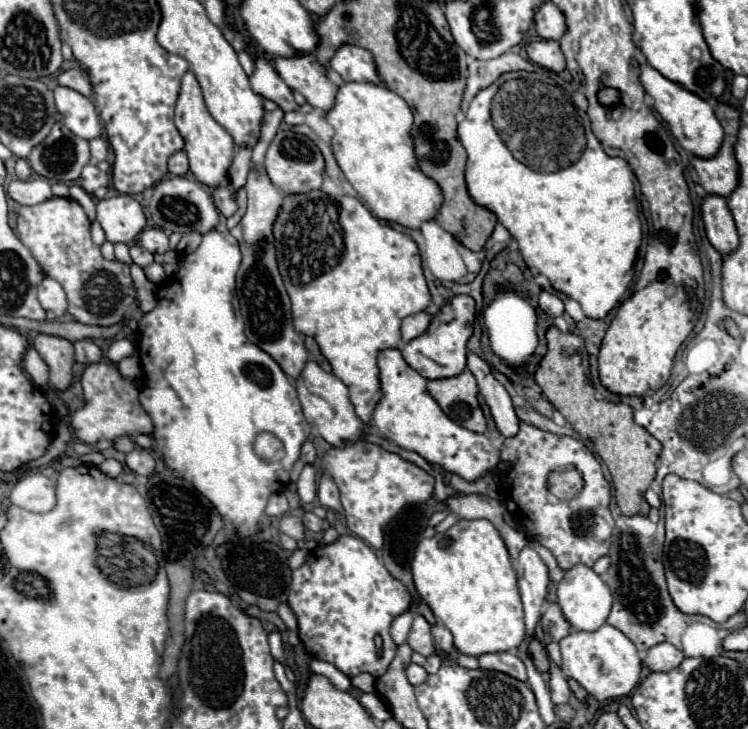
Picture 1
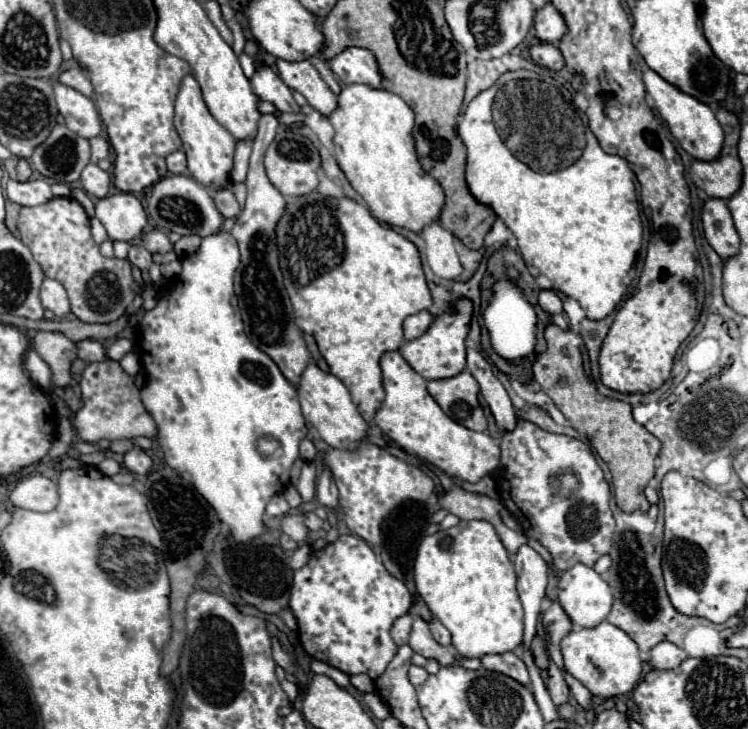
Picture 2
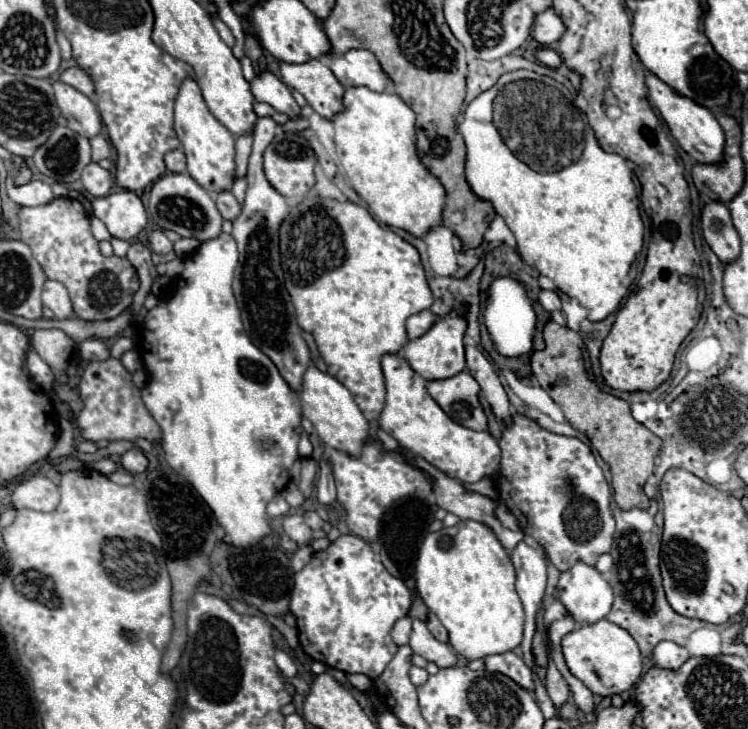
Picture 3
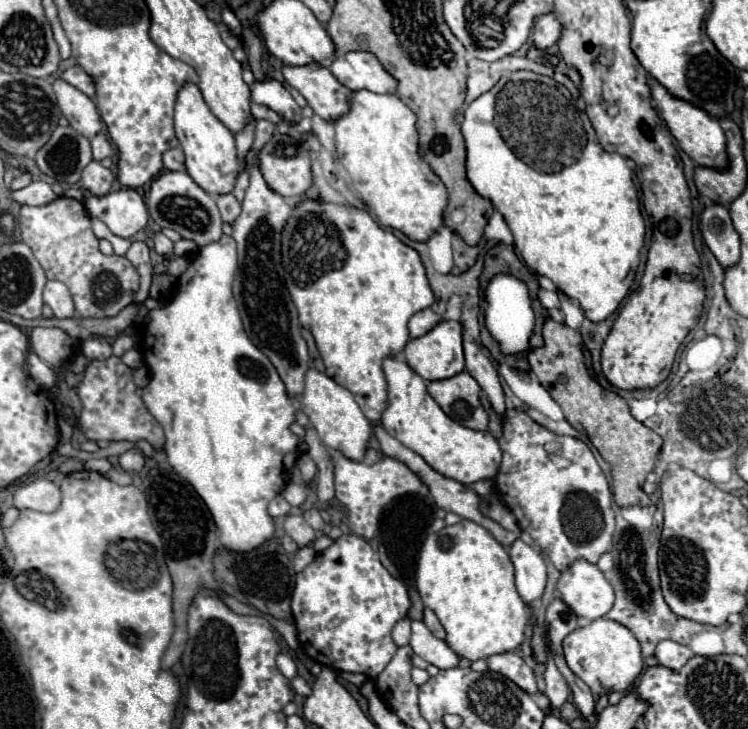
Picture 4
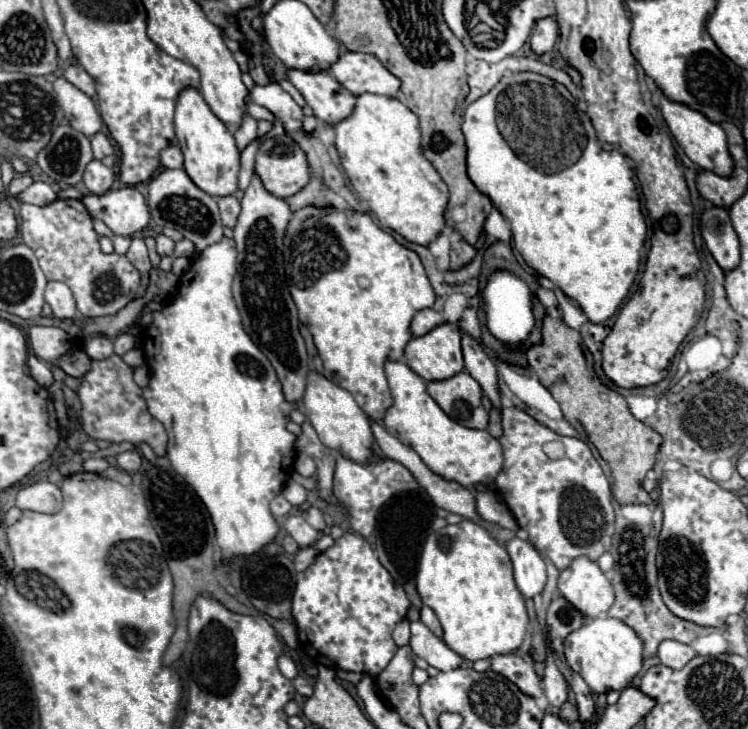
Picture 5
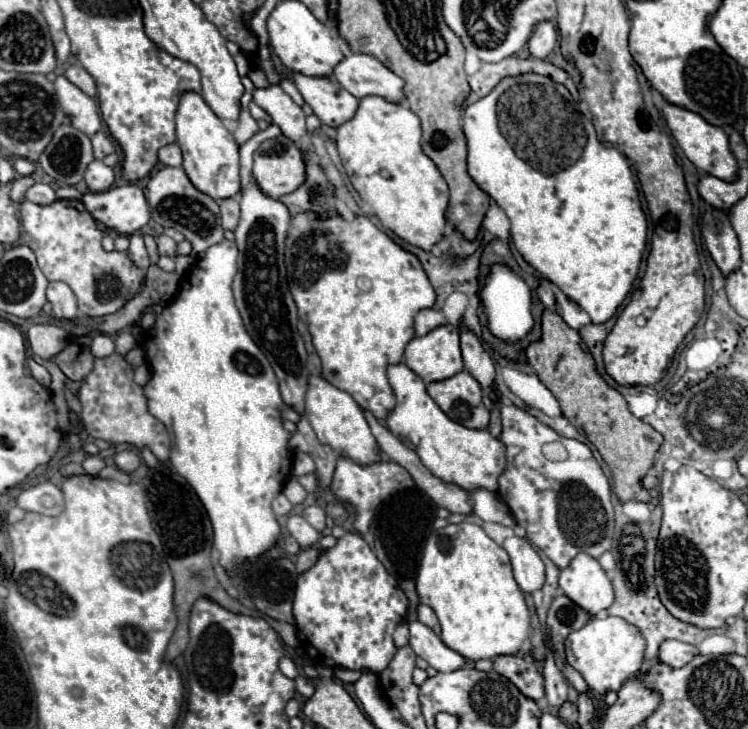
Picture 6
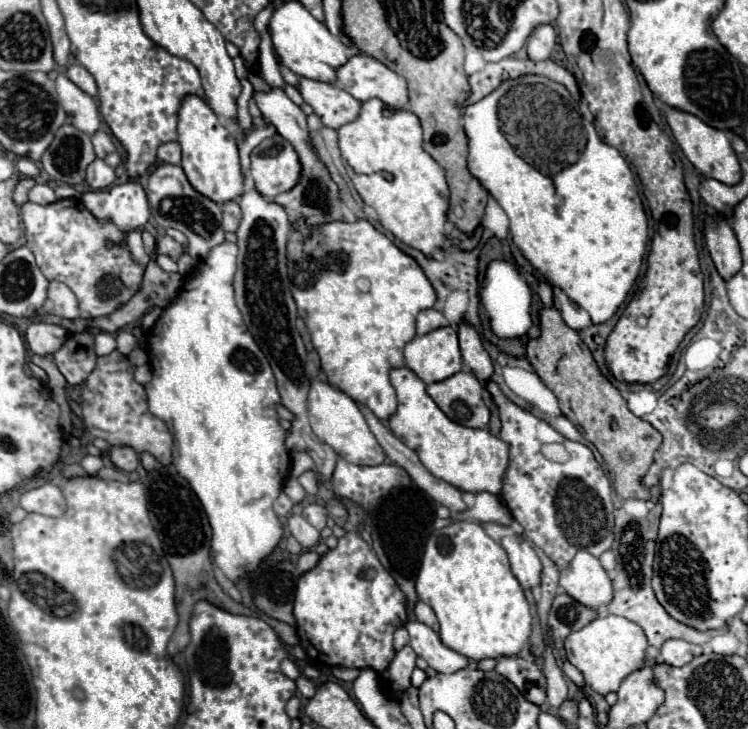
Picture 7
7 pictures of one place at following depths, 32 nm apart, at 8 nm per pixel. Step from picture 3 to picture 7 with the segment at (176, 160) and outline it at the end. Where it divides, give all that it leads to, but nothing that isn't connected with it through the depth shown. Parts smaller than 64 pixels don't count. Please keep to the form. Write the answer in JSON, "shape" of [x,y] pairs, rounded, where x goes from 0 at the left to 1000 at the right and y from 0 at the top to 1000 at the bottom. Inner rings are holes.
{"shape":[[[238,195],[214,198],[214,203],[211,203],[211,222],[238,225],[241,222],[241,198]]]}

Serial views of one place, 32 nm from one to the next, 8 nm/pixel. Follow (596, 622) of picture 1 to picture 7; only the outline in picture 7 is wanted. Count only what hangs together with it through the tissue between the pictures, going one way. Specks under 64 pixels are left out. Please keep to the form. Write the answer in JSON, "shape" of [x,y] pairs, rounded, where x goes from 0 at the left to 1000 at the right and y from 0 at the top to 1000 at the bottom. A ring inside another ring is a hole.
{"shape":[[[773,757],[759,779],[751,782],[749,804],[767,823],[794,837],[818,823],[818,798],[802,768],[786,757]]]}

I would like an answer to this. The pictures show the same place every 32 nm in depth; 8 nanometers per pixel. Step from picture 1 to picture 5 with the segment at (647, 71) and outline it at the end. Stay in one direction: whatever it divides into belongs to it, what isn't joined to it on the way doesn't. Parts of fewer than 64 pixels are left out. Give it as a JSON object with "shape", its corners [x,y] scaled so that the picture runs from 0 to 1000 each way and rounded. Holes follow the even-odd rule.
{"shape":[[[877,123],[877,129],[882,132],[885,159],[888,159],[898,187],[904,189],[906,200],[917,209],[917,214],[939,233],[957,236],[960,241],[973,241],[973,236],[979,236],[979,214],[973,214],[973,195],[971,195],[971,184],[968,184],[965,173],[949,167],[941,156],[920,148],[917,143],[893,137],[882,123]]]}

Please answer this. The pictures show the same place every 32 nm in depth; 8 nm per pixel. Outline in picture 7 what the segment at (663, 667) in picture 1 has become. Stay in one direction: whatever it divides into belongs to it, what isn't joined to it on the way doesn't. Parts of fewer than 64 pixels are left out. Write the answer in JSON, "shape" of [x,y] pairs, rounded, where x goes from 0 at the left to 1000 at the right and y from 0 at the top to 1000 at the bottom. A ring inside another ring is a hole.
{"shape":[[[893,878],[885,886],[882,905],[896,911],[896,914],[914,914],[928,900],[936,900],[936,897],[939,897],[939,889],[930,886],[930,883],[922,883],[922,881],[914,881],[914,878]]]}

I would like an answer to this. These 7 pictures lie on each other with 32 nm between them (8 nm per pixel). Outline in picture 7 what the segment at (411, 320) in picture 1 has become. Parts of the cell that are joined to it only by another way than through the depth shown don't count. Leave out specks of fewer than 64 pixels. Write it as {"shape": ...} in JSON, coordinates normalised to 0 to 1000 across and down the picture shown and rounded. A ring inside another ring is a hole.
{"shape":[[[572,422],[572,425],[564,425],[556,436],[556,453],[559,458],[572,458],[583,450],[594,450],[594,447],[602,447],[602,442],[594,436],[591,428],[580,425],[580,422]]]}

